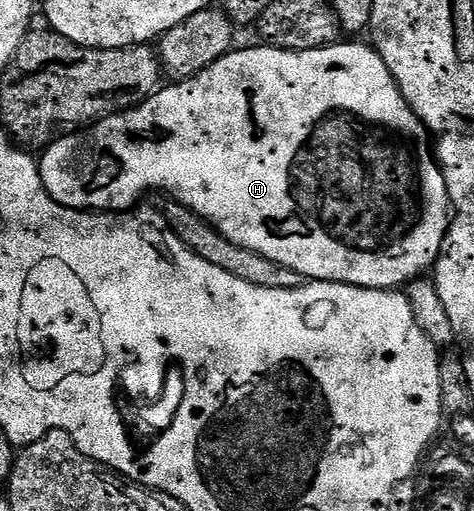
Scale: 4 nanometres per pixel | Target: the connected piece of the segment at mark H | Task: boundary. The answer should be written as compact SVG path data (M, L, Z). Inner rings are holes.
M340 40L317 50L277 50L267 44L260 44L257 50L236 48L198 72L195 78L171 84L173 86L157 89L139 106L99 119L91 127L92 134L72 132L69 138L57 137L49 142L41 153L45 154L39 155L38 165L42 184L52 199L71 210L123 212L133 209L143 194L165 190L176 197L173 199L177 203L207 220L219 234L226 236L226 240L250 248L250 252L258 252L266 256L266 260L274 260L314 282L341 282L367 290L395 290L407 287L435 267L454 213L452 197L448 195L444 172L436 161L434 142L423 120L410 108L394 76L390 76L390 68L386 68L382 56L371 45L363 46L360 40Z

